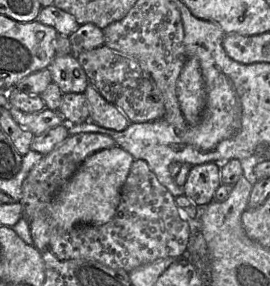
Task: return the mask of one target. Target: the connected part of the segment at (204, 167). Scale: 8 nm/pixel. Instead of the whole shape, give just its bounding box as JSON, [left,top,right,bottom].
[184,162,220,206]

